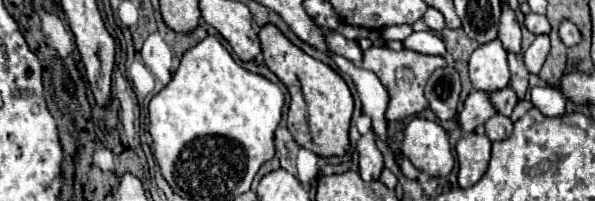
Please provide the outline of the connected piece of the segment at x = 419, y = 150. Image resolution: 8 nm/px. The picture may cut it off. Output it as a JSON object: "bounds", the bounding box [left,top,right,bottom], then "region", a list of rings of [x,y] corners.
{"bounds":[401,117,455,177],"region":[[[419,117],[411,119],[405,127],[401,153],[431,177],[445,177],[455,165],[447,133],[437,123]]]}

